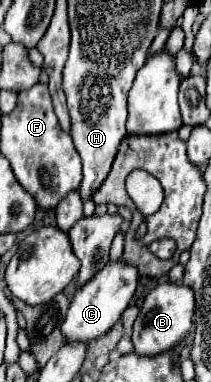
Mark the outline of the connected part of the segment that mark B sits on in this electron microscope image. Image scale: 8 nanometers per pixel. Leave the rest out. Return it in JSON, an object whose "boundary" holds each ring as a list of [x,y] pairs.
{"boundary":[[[177,283],[157,285],[145,297],[145,303],[133,325],[131,339],[133,339],[135,353],[141,357],[153,357],[153,355],[159,355],[163,351],[177,347],[181,341],[185,341],[185,337],[191,331],[193,313],[195,313],[195,297],[193,297],[191,289],[187,289],[185,285],[177,285]]]}

